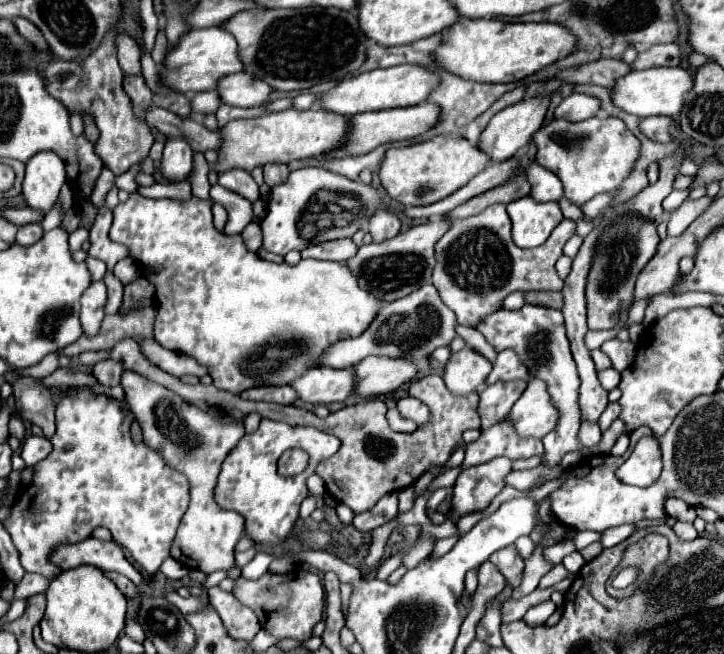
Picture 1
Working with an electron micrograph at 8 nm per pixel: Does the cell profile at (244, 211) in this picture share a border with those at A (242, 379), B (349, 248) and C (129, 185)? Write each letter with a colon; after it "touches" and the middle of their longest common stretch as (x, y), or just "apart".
A: touches (229, 235)
B: apart
C: apart

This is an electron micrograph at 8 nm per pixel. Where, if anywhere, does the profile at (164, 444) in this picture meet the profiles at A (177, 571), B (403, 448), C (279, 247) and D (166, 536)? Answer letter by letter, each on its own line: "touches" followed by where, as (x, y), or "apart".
A: touches (180, 562)
B: touches (180, 395)
C: apart
D: touches (188, 488)

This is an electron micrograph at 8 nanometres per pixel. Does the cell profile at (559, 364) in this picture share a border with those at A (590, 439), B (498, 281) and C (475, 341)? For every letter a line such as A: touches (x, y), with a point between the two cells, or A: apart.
A: touches (580, 439)
B: touches (486, 315)
C: touches (486, 340)

